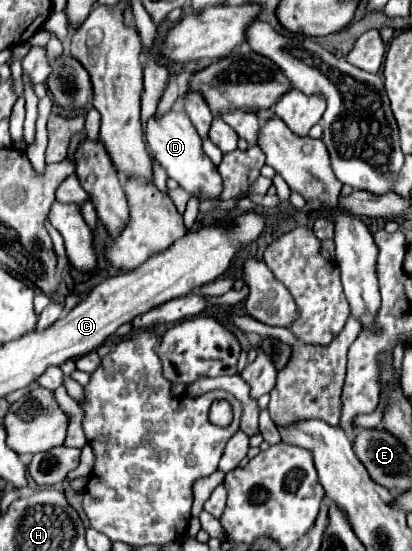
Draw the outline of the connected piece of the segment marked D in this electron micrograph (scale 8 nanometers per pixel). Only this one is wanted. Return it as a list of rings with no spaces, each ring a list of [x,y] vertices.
[[[170,109],[164,115],[152,115],[146,123],[146,143],[148,143],[148,151],[152,155],[154,161],[158,161],[164,171],[168,173],[168,177],[176,179],[180,187],[184,187],[190,195],[194,193],[202,193],[200,199],[218,199],[220,191],[222,191],[222,179],[216,171],[216,165],[210,161],[208,155],[204,155],[202,151],[202,141],[200,135],[194,131],[192,121],[188,119],[184,109]]]

